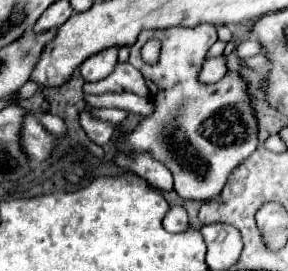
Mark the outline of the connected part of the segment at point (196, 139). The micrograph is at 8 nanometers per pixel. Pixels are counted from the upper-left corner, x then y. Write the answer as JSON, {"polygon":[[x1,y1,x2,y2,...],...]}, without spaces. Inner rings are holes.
{"polygon":[[210,24,142,32,138,42,130,48,130,64,142,72,156,110,152,116,146,116,134,132,116,140,118,150,150,152,156,160,162,160,174,174,174,190,182,198,192,200,216,198,230,172,258,148,258,124,250,108,246,82,234,72,228,72,220,82,210,86,198,82,204,56,216,40,216,28],[150,38,162,42,156,64,148,64,140,56,140,48]]}

